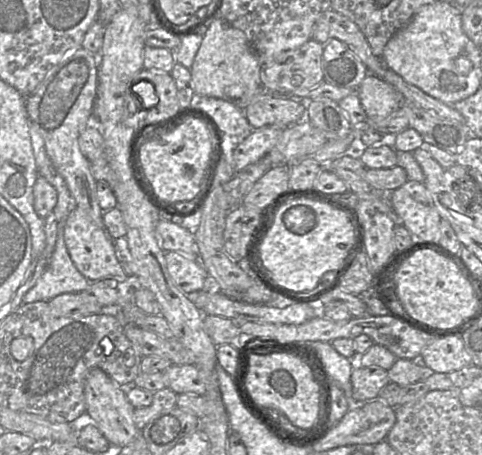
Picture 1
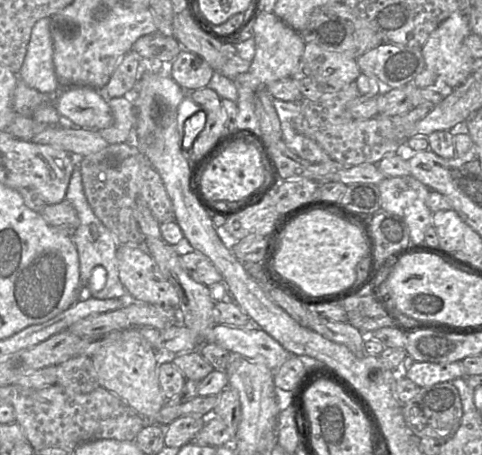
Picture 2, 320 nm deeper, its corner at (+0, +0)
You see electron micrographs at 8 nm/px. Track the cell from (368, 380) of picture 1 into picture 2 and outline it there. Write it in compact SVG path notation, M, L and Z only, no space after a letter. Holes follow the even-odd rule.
M414 362L408 369L406 377L421 388L463 378L465 369L461 362L446 364Z

